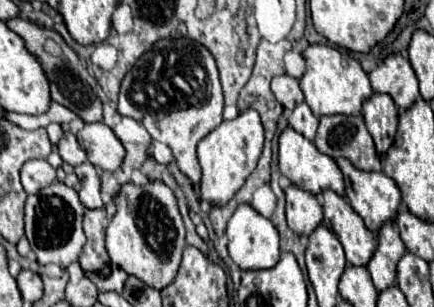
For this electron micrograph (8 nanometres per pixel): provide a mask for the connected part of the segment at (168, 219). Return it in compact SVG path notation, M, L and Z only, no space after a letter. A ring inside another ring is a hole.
M149 181L143 187L135 183L121 185L115 195L115 211L105 237L109 259L123 271L143 279L149 287L161 291L175 279L183 247L185 227L173 191L163 181Z

